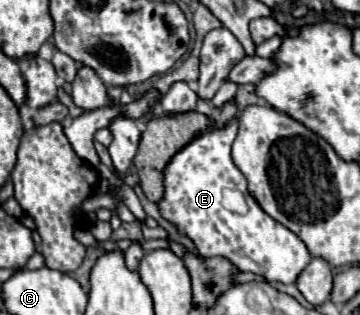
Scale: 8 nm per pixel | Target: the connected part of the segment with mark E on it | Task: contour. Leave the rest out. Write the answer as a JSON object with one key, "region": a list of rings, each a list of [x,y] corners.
{"region":[[[233,119],[223,129],[211,129],[199,135],[195,141],[183,147],[165,169],[165,197],[159,203],[159,211],[161,207],[165,207],[163,217],[175,223],[179,231],[187,233],[193,239],[199,255],[205,257],[223,255],[227,259],[233,259],[233,263],[237,263],[241,271],[251,271],[263,275],[267,281],[281,281],[285,285],[295,283],[299,273],[311,261],[311,253],[293,231],[289,231],[285,225],[277,223],[263,211],[259,211],[257,201],[247,193],[247,181],[231,161],[231,145],[235,141],[235,135],[237,135],[237,119]]]}

